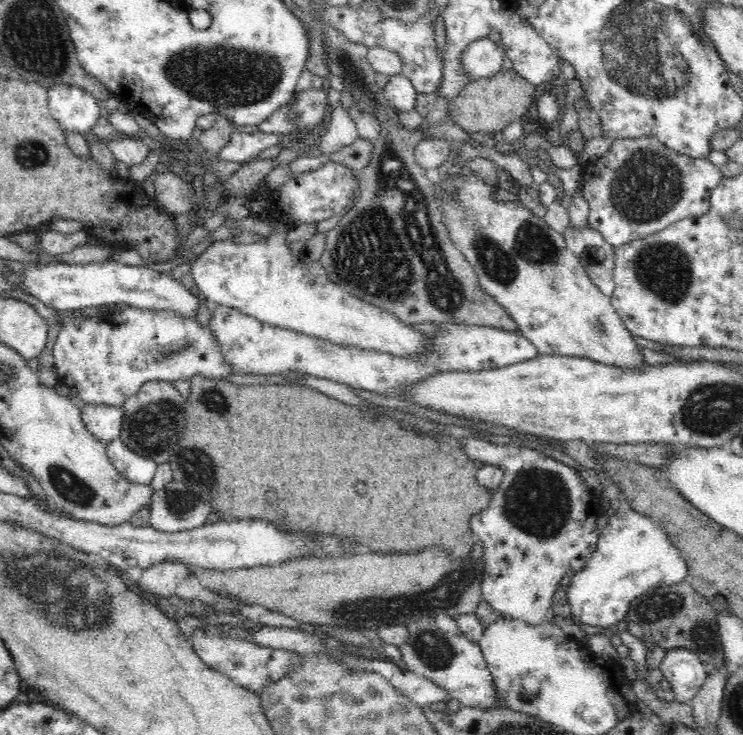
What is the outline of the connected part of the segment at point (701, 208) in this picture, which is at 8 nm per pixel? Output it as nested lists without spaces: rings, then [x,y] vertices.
[[[653,136],[613,139],[611,149],[595,163],[582,165],[581,193],[588,201],[589,226],[598,232],[615,249],[633,240],[664,230],[683,218],[706,214],[711,207],[711,192],[725,176],[707,158],[692,158],[680,154]]]

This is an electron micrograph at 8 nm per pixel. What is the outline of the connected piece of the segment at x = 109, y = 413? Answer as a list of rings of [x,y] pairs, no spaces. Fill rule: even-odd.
[[[85,404],[80,409],[86,430],[100,442],[108,445],[121,436],[124,418],[122,406]]]

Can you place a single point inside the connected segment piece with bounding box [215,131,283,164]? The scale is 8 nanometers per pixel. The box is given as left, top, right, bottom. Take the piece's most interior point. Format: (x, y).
(241, 147)

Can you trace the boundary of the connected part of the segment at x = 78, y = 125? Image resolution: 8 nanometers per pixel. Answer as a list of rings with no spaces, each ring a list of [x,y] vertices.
[[[58,83],[47,90],[50,112],[63,130],[82,135],[101,118],[99,100],[86,89]]]

